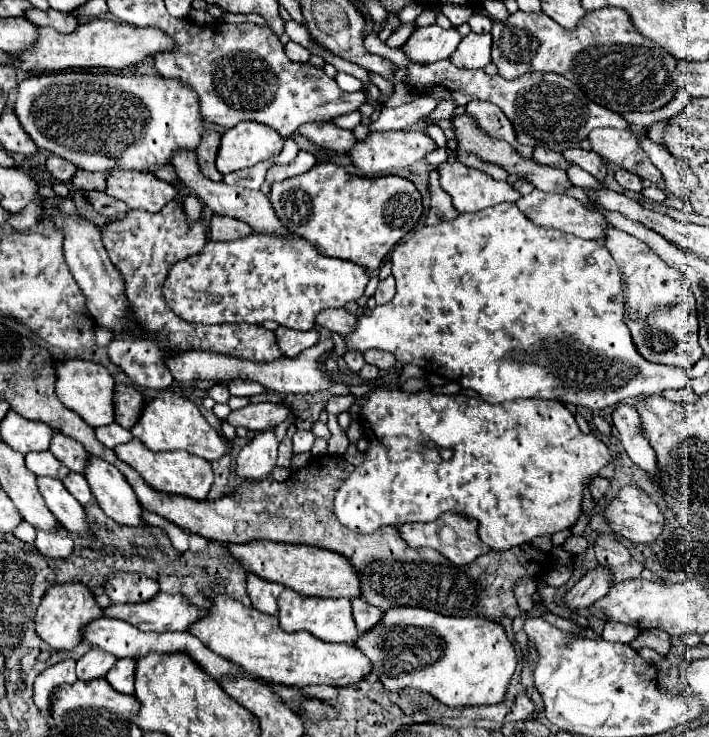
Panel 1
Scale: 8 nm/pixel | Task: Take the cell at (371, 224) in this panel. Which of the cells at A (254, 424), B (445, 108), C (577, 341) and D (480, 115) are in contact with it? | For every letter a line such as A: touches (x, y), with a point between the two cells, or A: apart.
A: apart
B: apart
C: touches (402, 237)
D: apart

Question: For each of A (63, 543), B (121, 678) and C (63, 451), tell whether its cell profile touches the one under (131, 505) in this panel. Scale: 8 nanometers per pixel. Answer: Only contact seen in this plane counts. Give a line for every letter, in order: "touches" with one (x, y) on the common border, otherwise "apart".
A: apart
B: apart
C: touches (87, 463)

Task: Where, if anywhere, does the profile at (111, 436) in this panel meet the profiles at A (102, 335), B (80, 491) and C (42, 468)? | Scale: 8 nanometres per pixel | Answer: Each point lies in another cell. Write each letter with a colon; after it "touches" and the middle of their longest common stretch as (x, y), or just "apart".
A: apart
B: apart
C: apart

